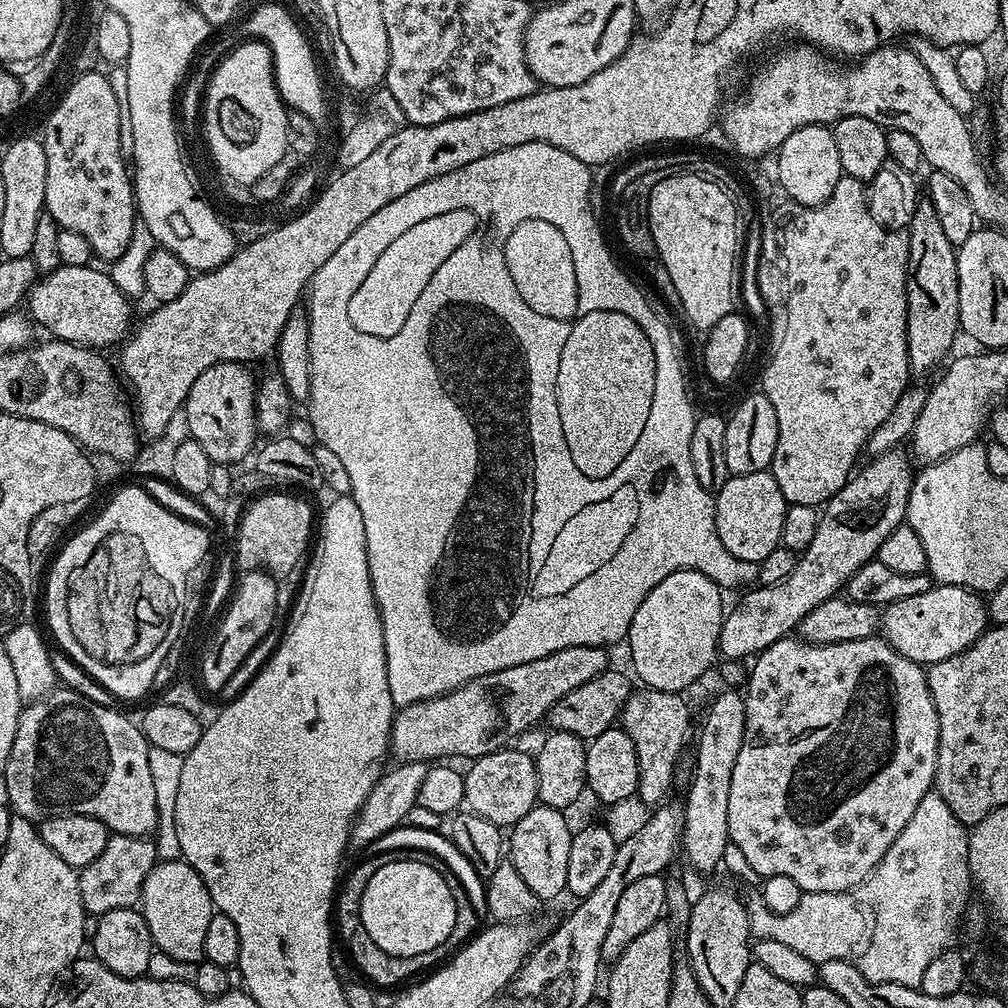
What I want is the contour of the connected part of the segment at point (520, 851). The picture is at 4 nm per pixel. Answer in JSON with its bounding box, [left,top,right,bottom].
[506,807,574,902]

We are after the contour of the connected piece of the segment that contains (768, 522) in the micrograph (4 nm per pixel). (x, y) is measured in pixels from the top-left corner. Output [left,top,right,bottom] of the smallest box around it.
[715,471,789,564]

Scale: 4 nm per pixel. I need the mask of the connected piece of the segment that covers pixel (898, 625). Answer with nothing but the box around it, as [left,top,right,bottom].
[879,584,989,666]

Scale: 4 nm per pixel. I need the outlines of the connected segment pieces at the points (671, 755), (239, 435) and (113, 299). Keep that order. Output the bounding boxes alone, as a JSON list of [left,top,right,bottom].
[[619,686,692,805],[182,360,257,466],[26,264,133,350]]

